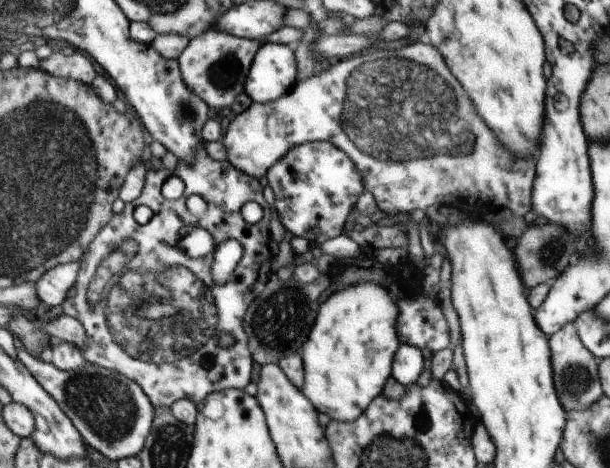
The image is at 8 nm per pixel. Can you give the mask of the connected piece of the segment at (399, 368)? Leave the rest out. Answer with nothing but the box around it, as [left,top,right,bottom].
[391,343,427,386]

